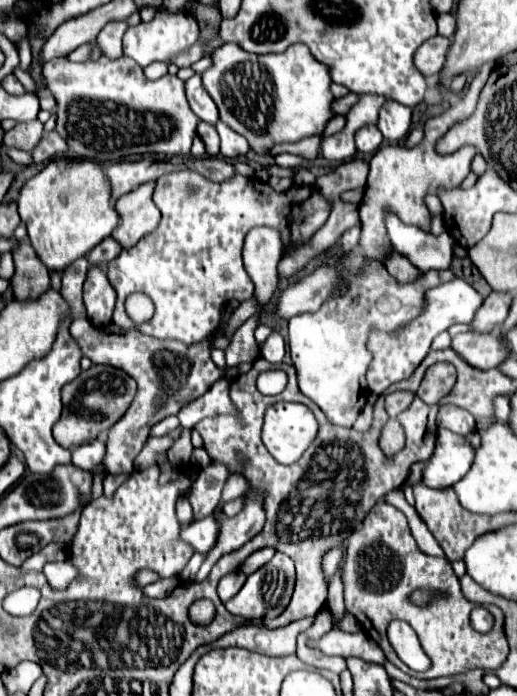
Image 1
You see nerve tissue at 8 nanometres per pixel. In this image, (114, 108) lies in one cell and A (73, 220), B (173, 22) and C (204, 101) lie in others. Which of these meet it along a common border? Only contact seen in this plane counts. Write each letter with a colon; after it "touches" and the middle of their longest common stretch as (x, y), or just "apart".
A: touches (89, 159)
B: touches (134, 60)
C: touches (189, 104)

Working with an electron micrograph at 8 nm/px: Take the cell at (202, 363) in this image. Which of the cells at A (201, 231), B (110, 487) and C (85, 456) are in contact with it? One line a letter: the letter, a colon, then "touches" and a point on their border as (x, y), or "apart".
A: touches (158, 337)
B: touches (117, 474)
C: touches (105, 448)

